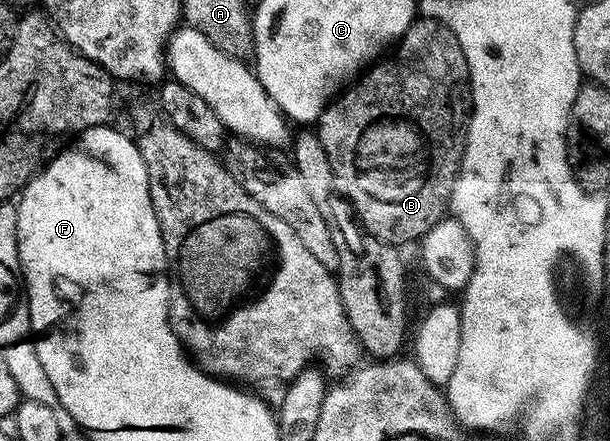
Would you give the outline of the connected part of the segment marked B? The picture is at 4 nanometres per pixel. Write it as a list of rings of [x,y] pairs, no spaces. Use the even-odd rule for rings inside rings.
[[[415,17],[413,24],[407,28],[405,36],[401,38],[400,45],[393,51],[393,54],[394,58],[388,59],[387,62],[379,61],[377,64],[371,65],[353,83],[355,86],[351,90],[344,91],[345,89],[343,89],[331,101],[317,120],[316,133],[324,152],[328,152],[328,160],[332,164],[337,193],[350,201],[365,233],[377,241],[389,242],[391,246],[402,248],[405,247],[405,242],[417,243],[437,222],[441,222],[451,213],[452,188],[454,181],[458,179],[458,170],[462,167],[462,157],[466,151],[468,103],[471,101],[470,69],[468,68],[468,60],[464,56],[464,48],[460,48],[460,40],[456,40],[456,36],[443,22],[438,22],[434,18]]]

